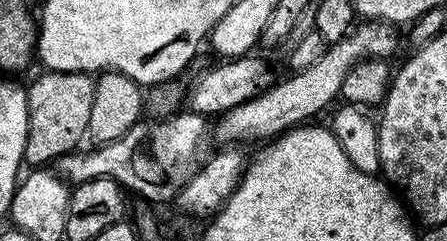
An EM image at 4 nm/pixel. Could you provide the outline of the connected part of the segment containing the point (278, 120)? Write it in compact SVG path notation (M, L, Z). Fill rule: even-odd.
M365 20L363 23L357 24L355 28L353 28L352 32L348 34L347 37L343 37L341 41L334 41L331 42L328 46L328 50L322 55L322 59L318 59L318 63L314 63L310 67L306 67L305 69L298 69L295 70L291 75L293 77L288 77L285 79L285 81L280 81L274 84L271 84L267 89L263 90L262 92L259 93L256 97L251 97L248 101L244 101L241 103L238 107L234 107L233 109L228 109L225 113L219 114L218 120L220 121L217 123L217 125L214 125L214 137L216 133L216 137L223 143L225 146L232 147L235 146L237 143L244 143L240 141L260 141L263 142L265 139L272 139L275 138L277 135L301 124L301 123L308 123L311 122L313 119L319 118L316 117L319 115L320 112L323 111L324 108L327 107L328 104L331 103L332 100L337 100L337 98L340 97L340 88L342 87L342 79L346 75L346 71L350 71L350 67L354 67L358 63L362 63L363 61L369 61L370 59L374 59L375 57L382 57L385 59L391 58L391 53L395 51L396 48L399 47L400 45L400 37L398 34L398 29L397 26L387 22L387 21L369 21Z

